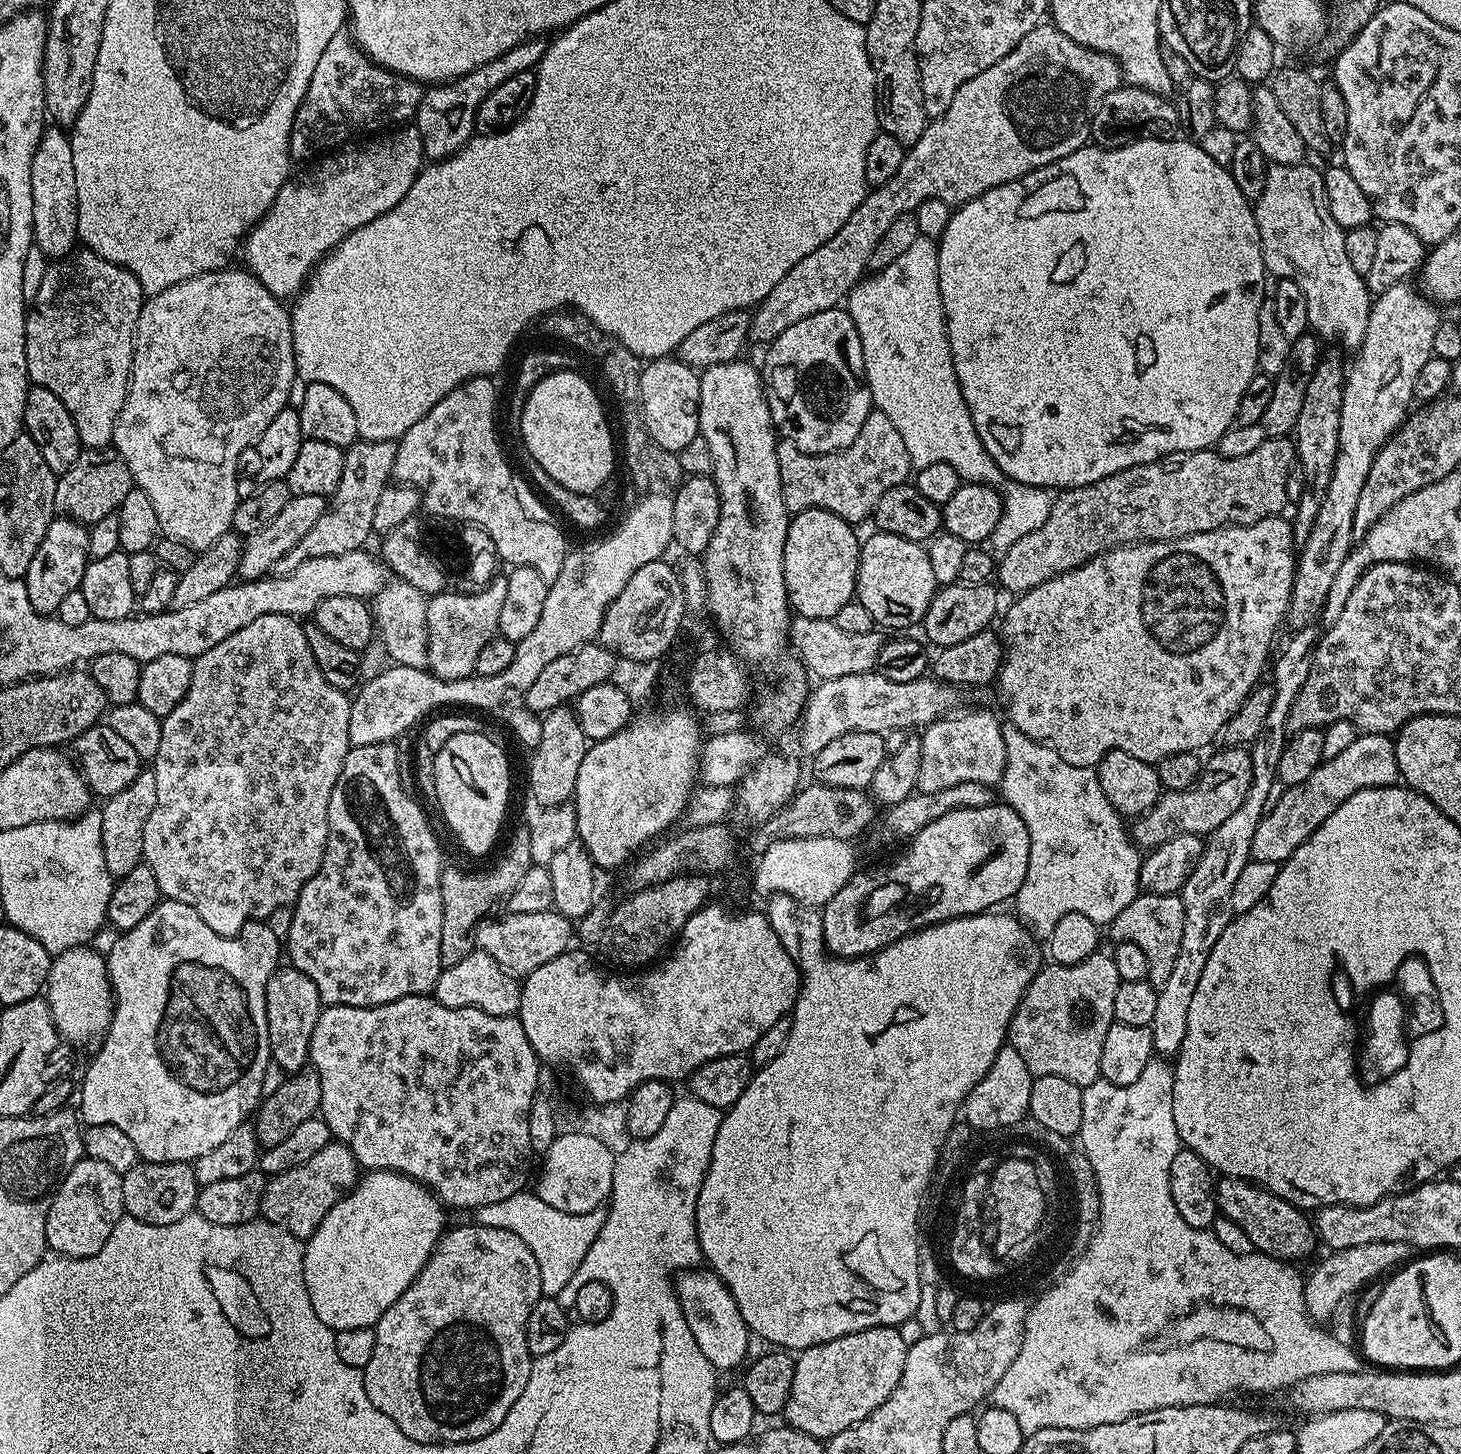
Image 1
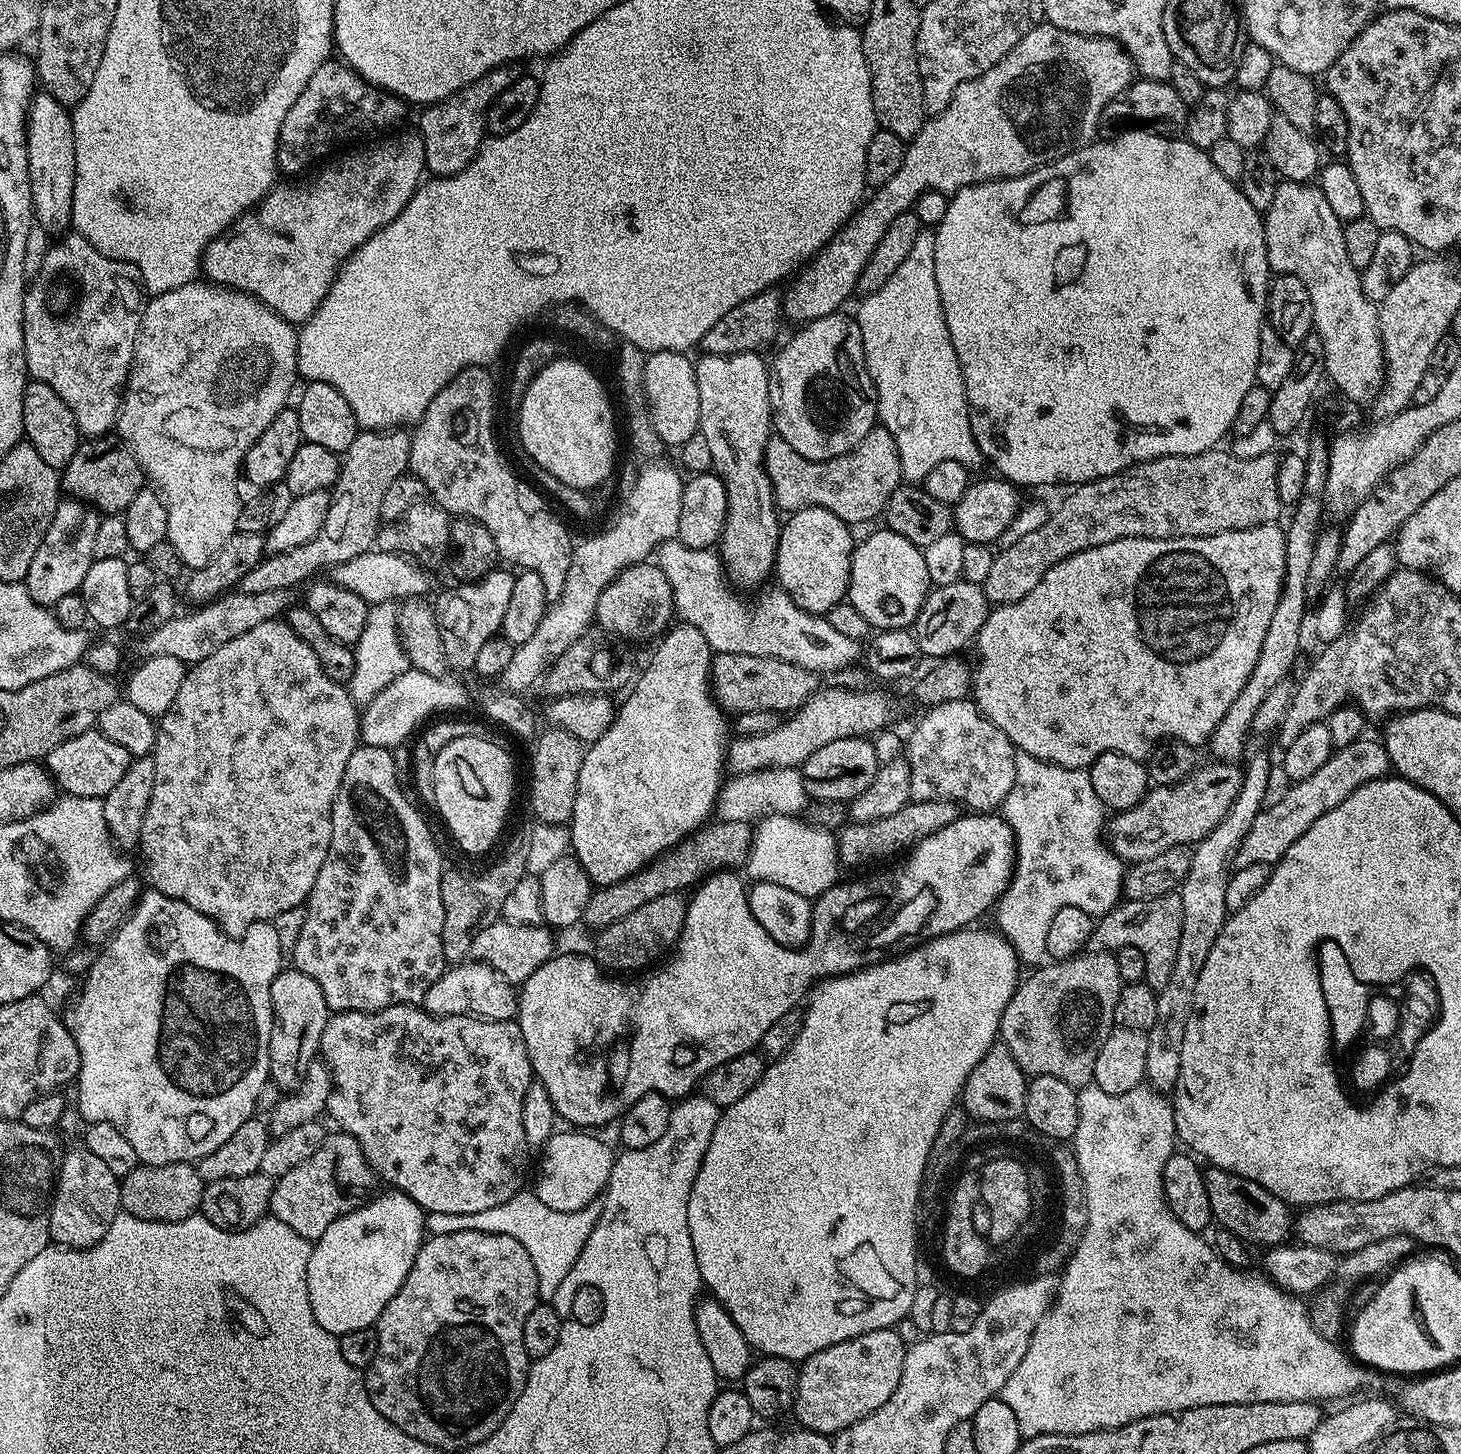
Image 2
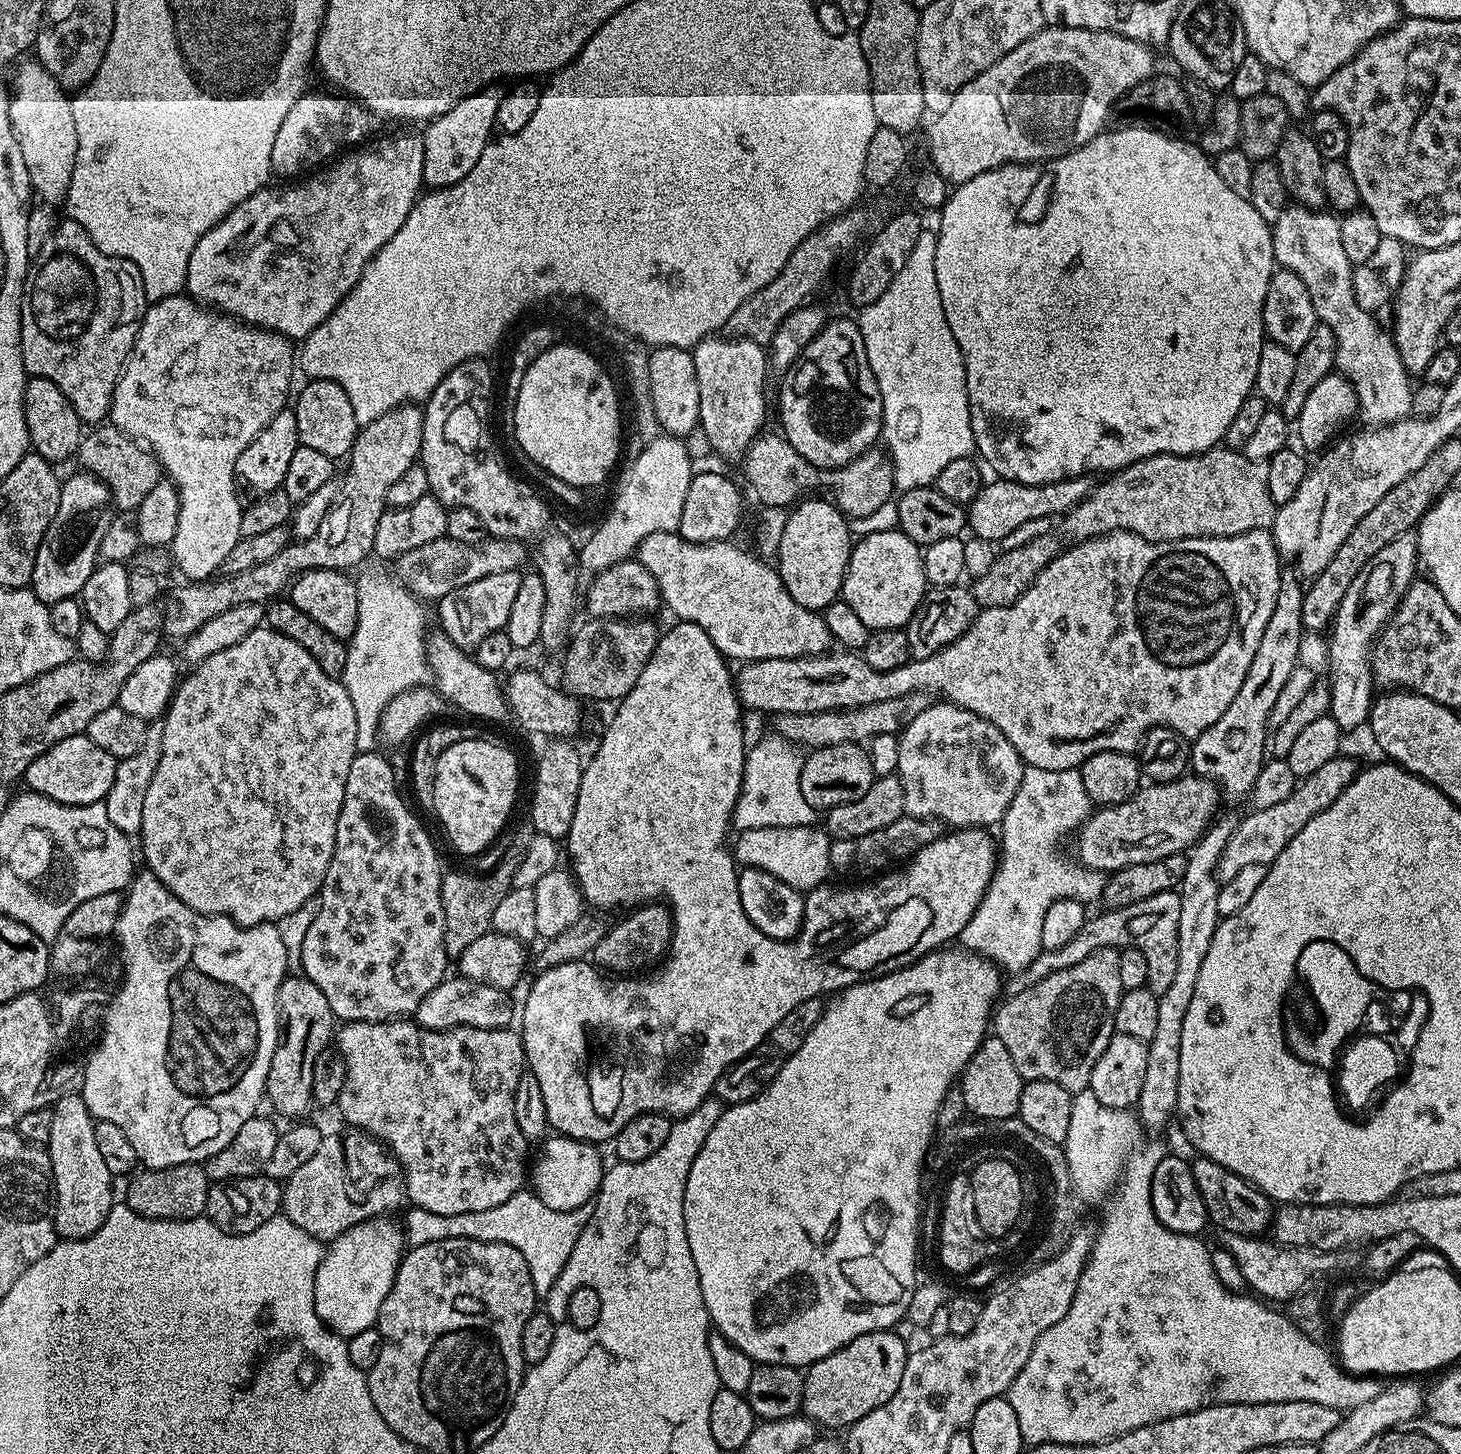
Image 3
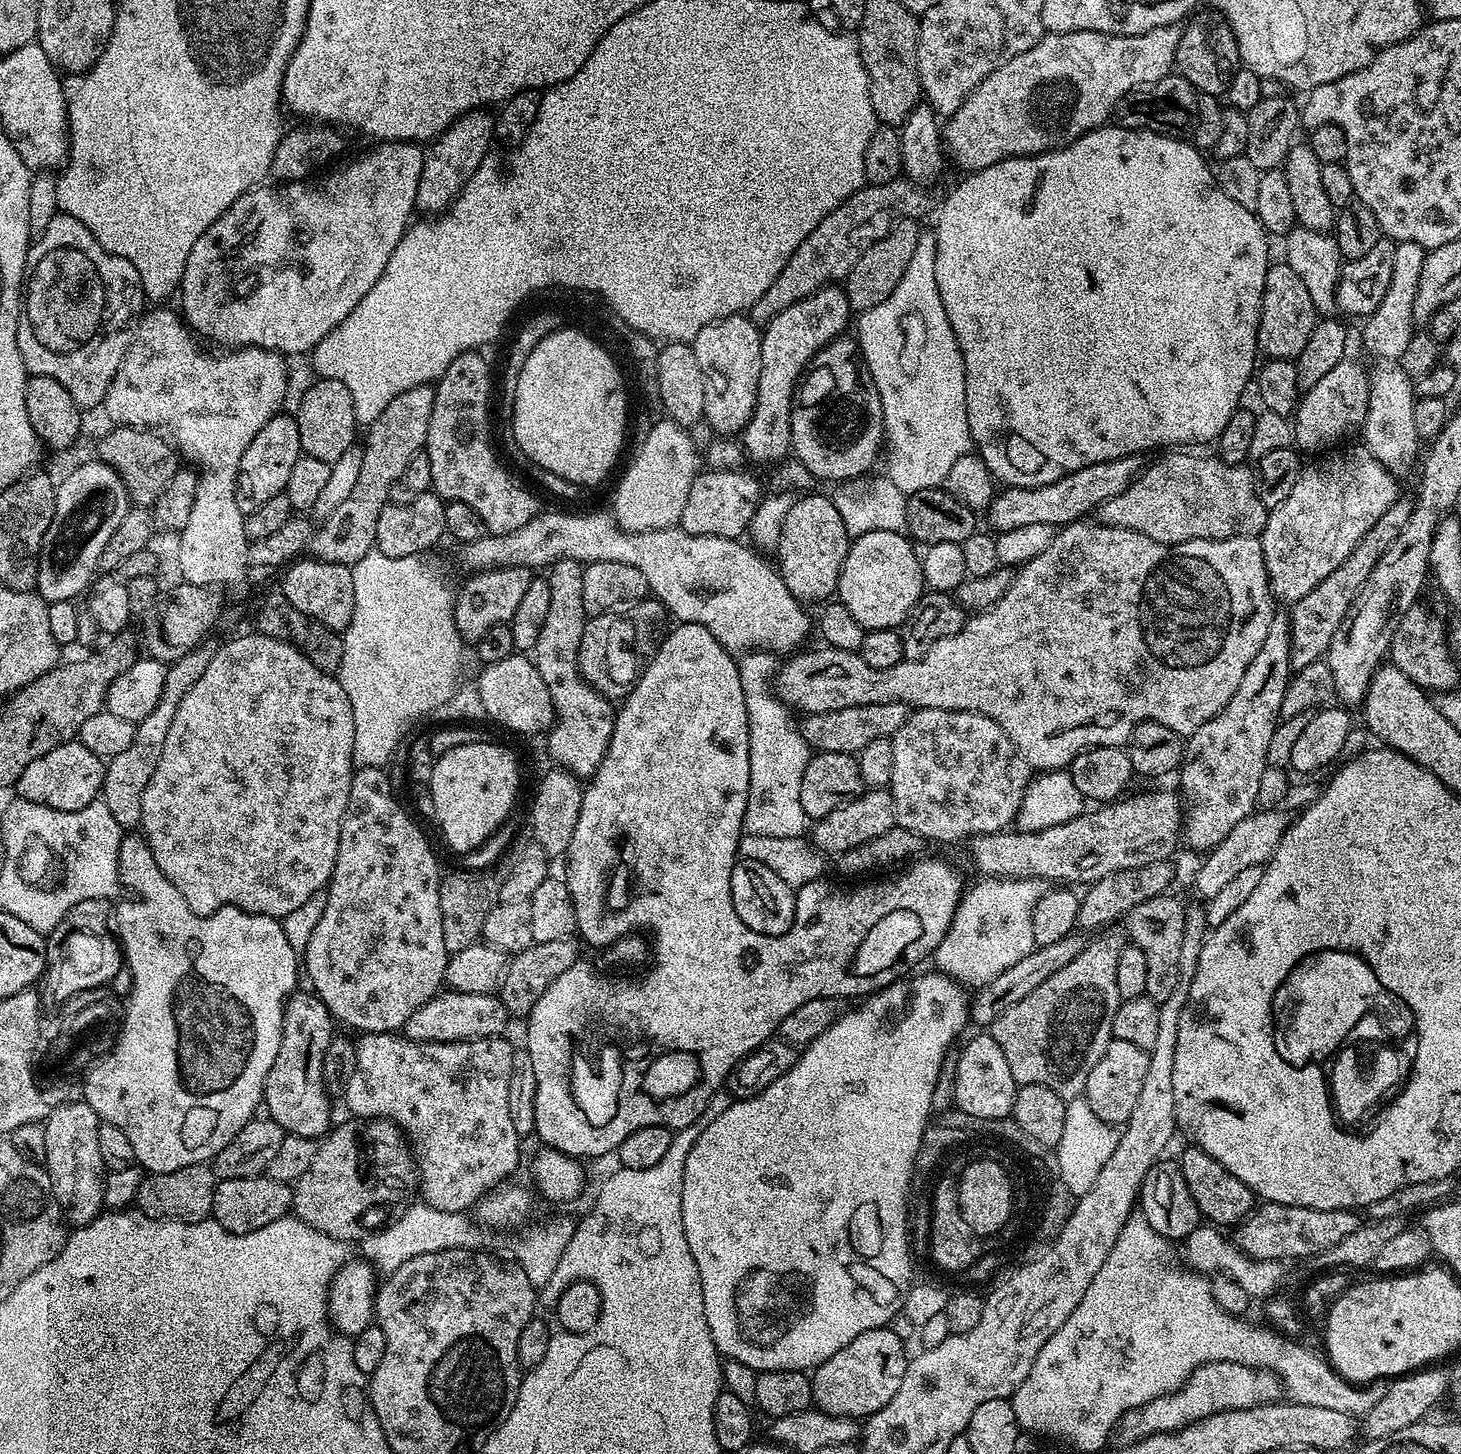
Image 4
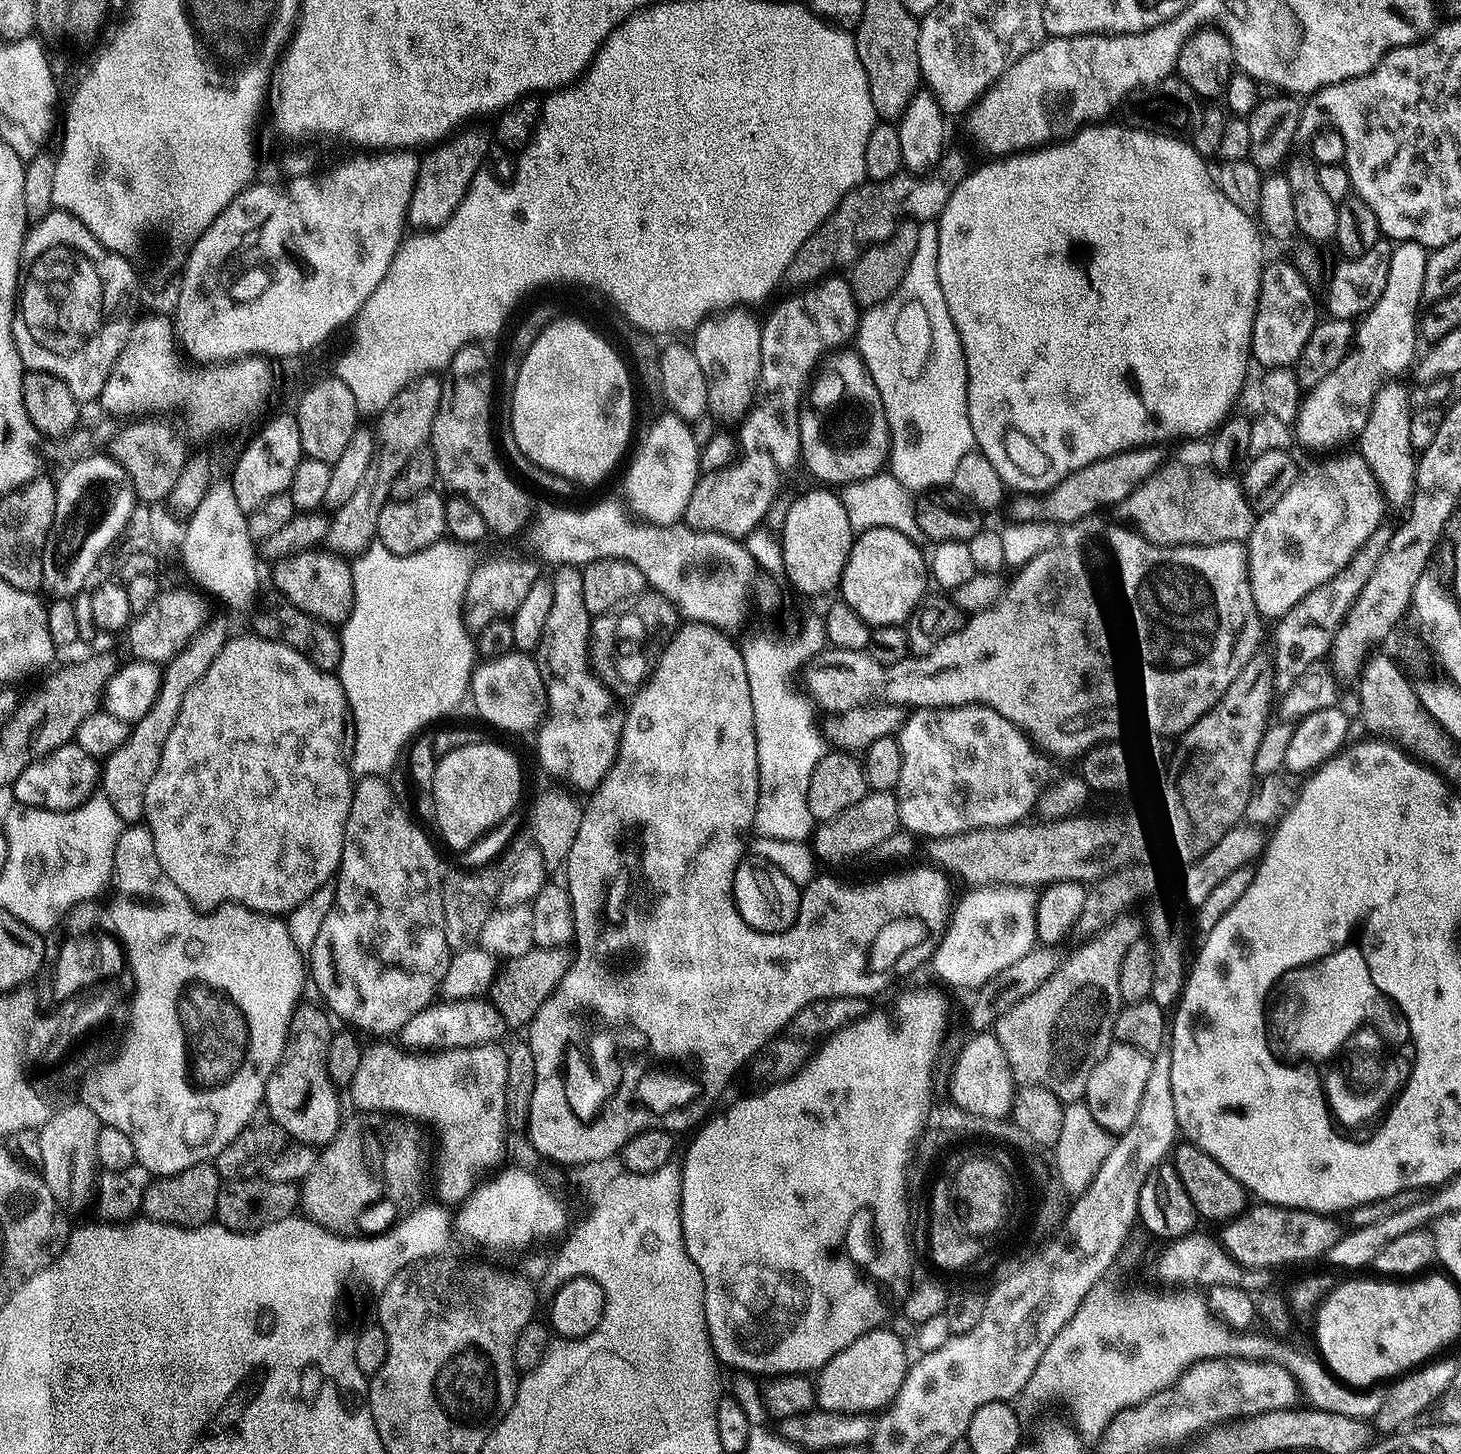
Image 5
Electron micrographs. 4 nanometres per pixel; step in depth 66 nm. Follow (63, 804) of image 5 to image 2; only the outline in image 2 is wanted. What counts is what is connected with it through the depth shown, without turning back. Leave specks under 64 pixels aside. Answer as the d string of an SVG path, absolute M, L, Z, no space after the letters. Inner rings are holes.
M99 730L83 732L77 736L71 736L66 742L54 746L46 757L46 767L49 776L52 777L55 787L61 788L61 793L69 796L98 796L103 798L118 786L118 781L122 779L122 774L132 765L134 757L118 742L110 742L106 734Z

